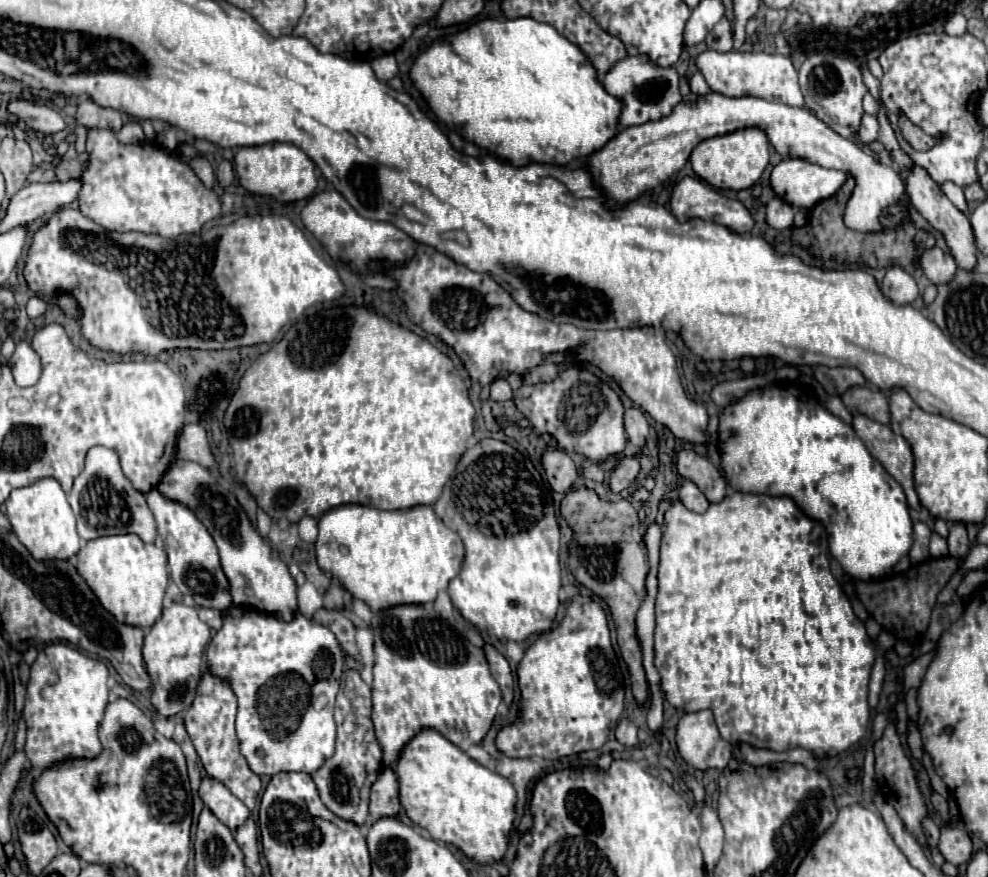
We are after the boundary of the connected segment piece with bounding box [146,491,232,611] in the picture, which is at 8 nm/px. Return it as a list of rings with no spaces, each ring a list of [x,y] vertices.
[[[152,491],[148,497],[148,507],[154,513],[156,525],[158,525],[158,535],[164,541],[164,549],[168,553],[168,569],[172,581],[178,585],[178,589],[192,597],[198,607],[210,607],[224,611],[232,605],[230,589],[228,589],[228,579],[220,567],[218,559],[218,549],[208,533],[208,529],[198,521],[194,511],[178,501],[172,501],[164,497],[160,491]]]

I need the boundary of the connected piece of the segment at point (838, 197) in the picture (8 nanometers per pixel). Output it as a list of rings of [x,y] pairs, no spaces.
[[[848,177],[846,183],[838,189],[838,193],[834,193],[830,199],[816,203],[808,213],[806,225],[796,227],[792,231],[792,241],[806,247],[814,257],[820,257],[820,259],[836,259],[840,263],[858,263],[872,269],[900,265],[908,273],[914,273],[914,257],[918,251],[918,245],[910,245],[910,243],[916,237],[916,227],[912,223],[906,223],[902,227],[886,227],[880,233],[860,233],[860,231],[848,229],[842,221],[844,217],[842,211],[846,207],[846,201],[852,189],[854,189],[854,179]]]

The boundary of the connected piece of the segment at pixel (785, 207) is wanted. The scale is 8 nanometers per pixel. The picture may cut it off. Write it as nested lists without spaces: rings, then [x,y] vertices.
[[[774,197],[766,205],[766,223],[778,231],[790,229],[794,223],[794,211],[788,203],[784,203],[780,197]]]

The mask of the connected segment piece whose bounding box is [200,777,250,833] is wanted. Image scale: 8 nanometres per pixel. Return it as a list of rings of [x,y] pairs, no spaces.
[[[206,777],[202,779],[200,785],[200,797],[204,801],[204,805],[228,827],[232,829],[232,833],[244,825],[250,817],[250,809],[238,799],[234,797],[226,785],[222,785],[220,781]]]

